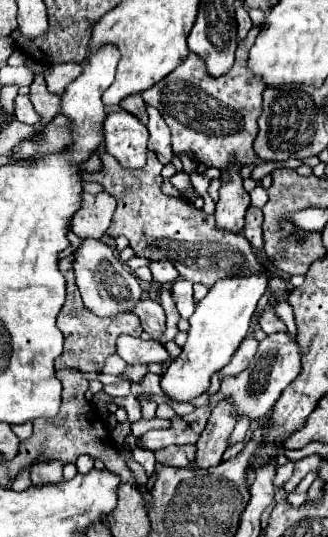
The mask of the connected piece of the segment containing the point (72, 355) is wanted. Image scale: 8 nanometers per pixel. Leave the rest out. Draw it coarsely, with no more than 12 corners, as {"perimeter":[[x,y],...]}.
{"perimeter":[[73,253],[61,259],[67,301],[57,367],[101,373],[121,333],[143,329],[131,313],[97,317],[81,301]]}

